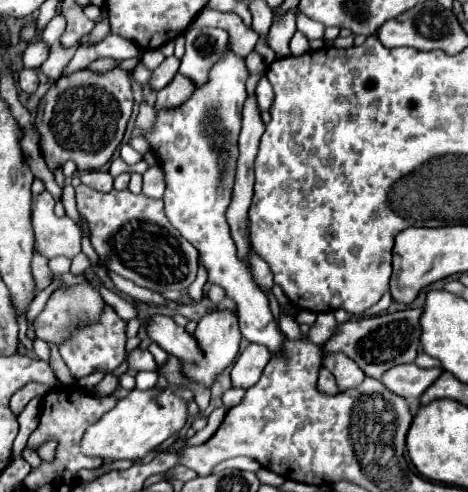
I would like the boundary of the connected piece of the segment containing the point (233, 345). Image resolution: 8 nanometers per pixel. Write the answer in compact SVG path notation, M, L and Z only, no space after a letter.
M218 309L218 311L206 313L206 315L200 319L194 337L196 337L196 341L198 341L200 349L204 351L204 363L202 363L202 365L184 363L184 373L186 373L190 379L194 379L194 381L198 381L198 383L202 383L202 385L206 385L206 387L210 387L210 385L214 383L216 375L218 375L220 371L224 371L226 367L230 367L230 365L234 363L236 355L238 355L238 347L240 347L242 335L240 335L240 329L238 329L236 311Z

